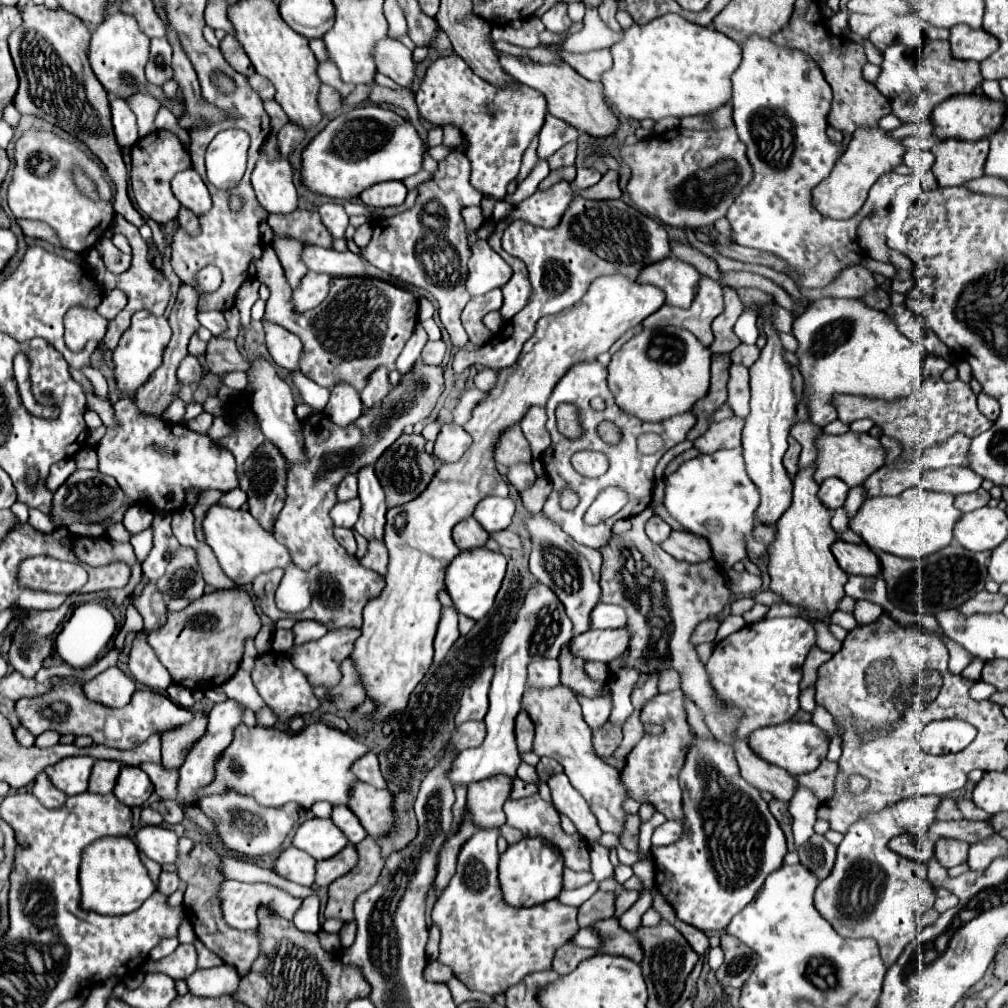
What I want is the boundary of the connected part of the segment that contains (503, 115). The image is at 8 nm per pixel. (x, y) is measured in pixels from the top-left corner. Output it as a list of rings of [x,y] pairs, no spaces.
[[[449,54],[449,56],[441,56],[437,58],[425,72],[425,78],[421,82],[419,92],[415,94],[415,102],[419,108],[421,118],[425,118],[427,122],[443,128],[447,124],[455,126],[461,130],[463,140],[465,140],[465,154],[471,160],[473,172],[471,172],[471,184],[481,190],[485,196],[493,196],[497,200],[503,200],[507,194],[507,186],[511,180],[517,178],[519,168],[521,168],[521,156],[525,152],[525,148],[529,146],[529,140],[533,140],[535,134],[539,134],[545,114],[547,114],[547,104],[545,104],[545,96],[521,82],[515,84],[507,84],[507,86],[495,86],[489,84],[487,80],[479,78],[469,66],[467,62],[457,56],[457,54]]]

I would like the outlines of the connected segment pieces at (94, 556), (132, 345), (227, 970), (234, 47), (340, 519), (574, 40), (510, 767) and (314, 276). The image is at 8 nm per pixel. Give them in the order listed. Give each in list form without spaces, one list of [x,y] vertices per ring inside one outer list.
[[[107,536],[99,538],[73,538],[73,550],[81,562],[87,564],[111,564],[111,562],[125,562],[131,568],[129,584],[123,588],[117,588],[117,608],[123,604],[123,600],[133,592],[137,582],[141,580],[141,566],[135,560],[133,546],[121,544],[115,540],[109,540]]]
[[[145,310],[133,314],[131,328],[123,334],[123,338],[119,340],[119,346],[113,350],[115,382],[117,382],[117,388],[123,394],[133,394],[161,366],[163,352],[165,352],[169,340],[171,340],[171,326],[169,326],[165,316],[157,318],[157,316],[153,316],[153,314],[145,312]]]
[[[231,964],[213,968],[197,968],[189,978],[189,992],[195,996],[225,996],[231,994],[239,984],[239,974]]]
[[[227,34],[227,36],[221,40],[219,48],[221,48],[221,52],[223,52],[225,60],[227,60],[227,62],[237,70],[237,72],[241,72],[241,74],[245,74],[245,76],[255,74],[255,68],[253,68],[251,60],[247,58],[245,50],[241,48],[241,44],[237,42],[237,38],[235,38],[235,36]]]
[[[353,498],[353,500],[347,500],[347,502],[337,502],[337,504],[331,508],[329,516],[331,516],[331,520],[333,520],[335,526],[353,528],[355,522],[357,522],[359,510],[361,510],[359,498]]]
[[[587,6],[585,10],[585,20],[583,20],[583,30],[569,36],[563,44],[555,44],[555,46],[543,46],[547,50],[555,50],[557,54],[561,54],[563,50],[567,52],[575,52],[575,54],[583,54],[595,48],[609,48],[613,44],[617,44],[617,40],[623,38],[623,30],[621,32],[613,32],[609,30],[605,24],[601,24],[599,16],[597,16],[597,6]]]
[[[533,584],[515,616],[515,622],[505,632],[495,654],[495,676],[489,690],[489,712],[485,716],[487,738],[479,748],[463,750],[455,762],[449,778],[453,784],[471,784],[495,774],[515,776],[517,766],[523,762],[515,744],[515,716],[521,712],[521,696],[527,682],[527,664],[539,658],[559,658],[561,648],[573,638],[573,624],[565,614],[565,606],[557,594],[545,584]]]
[[[307,272],[307,276],[301,278],[299,286],[293,290],[293,304],[297,312],[307,312],[321,304],[329,292],[329,274],[317,274],[317,272]]]

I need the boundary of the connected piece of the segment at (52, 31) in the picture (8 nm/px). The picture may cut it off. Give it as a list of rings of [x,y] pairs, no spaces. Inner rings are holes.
[[[27,2],[21,10],[21,26],[9,36],[9,52],[17,68],[19,90],[13,102],[21,114],[39,116],[53,126],[73,134],[81,140],[105,166],[107,176],[115,184],[113,208],[115,214],[123,216],[137,228],[145,222],[143,216],[133,208],[127,194],[127,168],[121,158],[121,148],[115,140],[111,126],[111,112],[107,92],[101,82],[93,76],[87,60],[87,46],[91,40],[91,28],[69,12],[49,10]]]

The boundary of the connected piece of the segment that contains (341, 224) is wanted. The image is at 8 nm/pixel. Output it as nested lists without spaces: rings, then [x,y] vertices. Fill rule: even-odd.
[[[327,202],[319,208],[321,220],[327,226],[327,230],[333,234],[333,238],[343,238],[345,228],[349,224],[349,216],[345,214],[343,206],[337,202]]]

